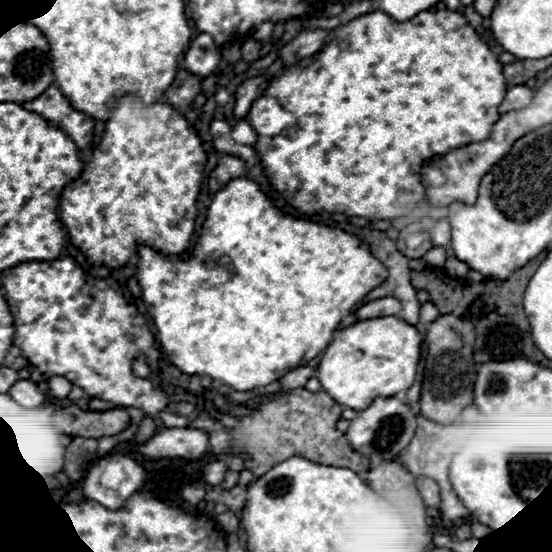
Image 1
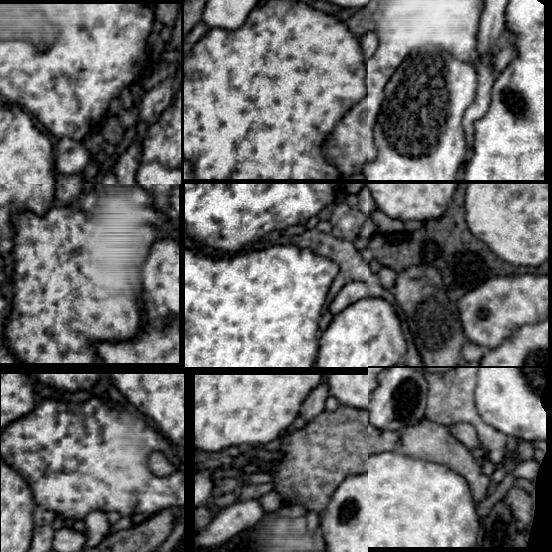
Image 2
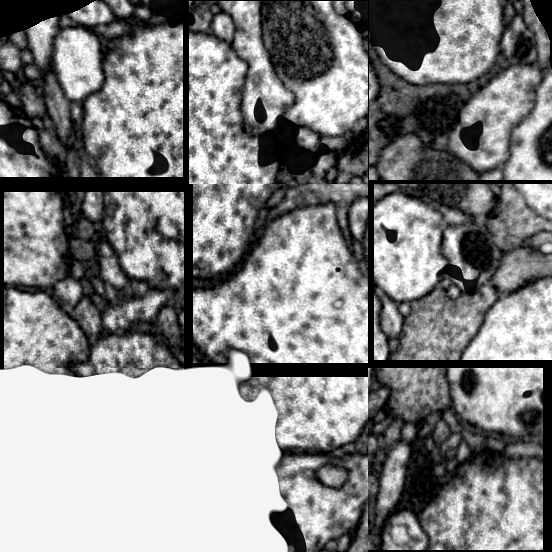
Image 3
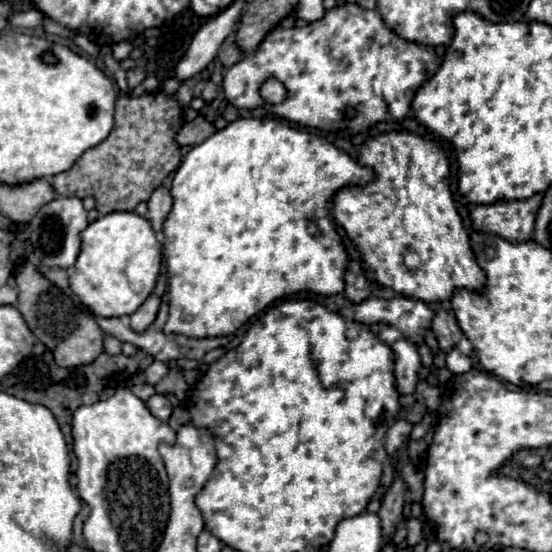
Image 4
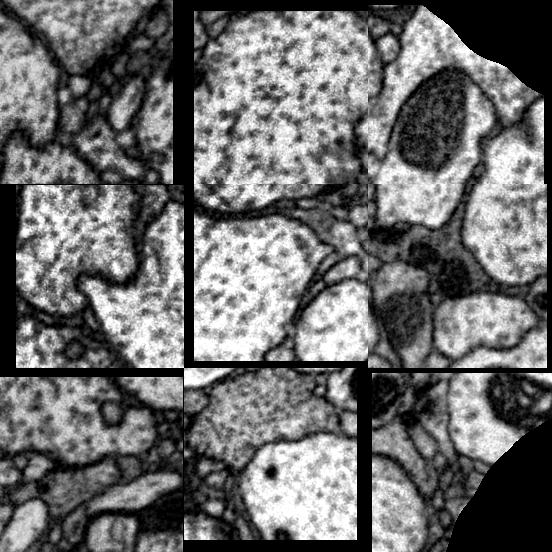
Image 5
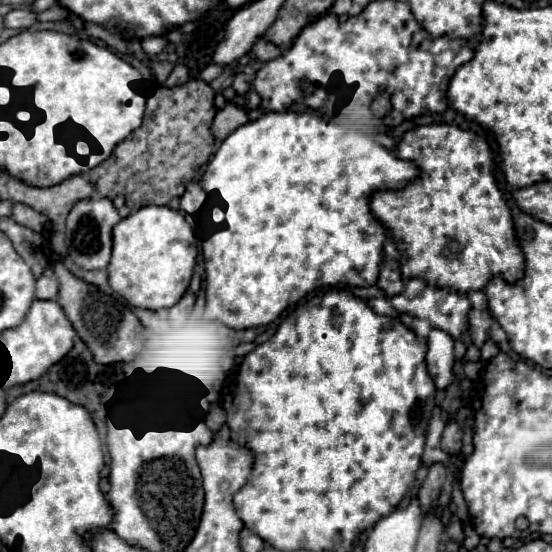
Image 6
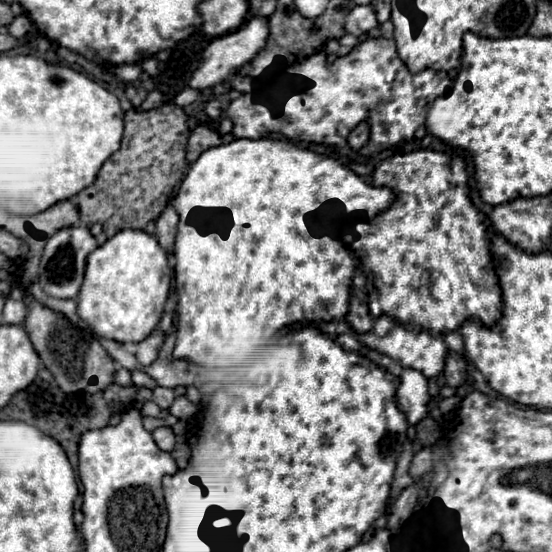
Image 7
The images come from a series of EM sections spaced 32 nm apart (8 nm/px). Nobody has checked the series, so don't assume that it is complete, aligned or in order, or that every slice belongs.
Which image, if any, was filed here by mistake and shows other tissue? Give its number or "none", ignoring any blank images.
none

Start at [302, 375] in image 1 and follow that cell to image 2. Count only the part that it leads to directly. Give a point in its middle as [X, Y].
[313, 403]

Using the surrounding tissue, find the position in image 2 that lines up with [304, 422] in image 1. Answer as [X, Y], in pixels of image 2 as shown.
[341, 442]

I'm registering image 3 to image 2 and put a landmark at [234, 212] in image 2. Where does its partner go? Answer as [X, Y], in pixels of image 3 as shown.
[216, 225]

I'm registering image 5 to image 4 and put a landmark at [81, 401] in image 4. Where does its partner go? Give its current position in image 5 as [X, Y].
[428, 232]

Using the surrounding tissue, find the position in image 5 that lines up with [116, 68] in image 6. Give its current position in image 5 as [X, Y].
[256, 505]

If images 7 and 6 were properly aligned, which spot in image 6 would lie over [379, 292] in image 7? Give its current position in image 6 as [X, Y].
[410, 258]

